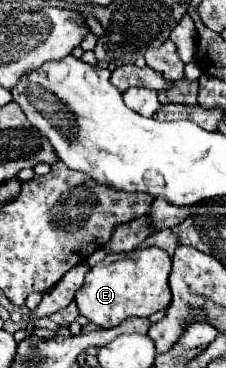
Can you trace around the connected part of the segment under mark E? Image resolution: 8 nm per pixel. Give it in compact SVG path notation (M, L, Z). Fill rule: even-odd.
M136 248L126 254L108 254L86 274L84 286L76 292L78 312L100 328L118 326L130 316L150 316L170 304L170 256L162 248Z

